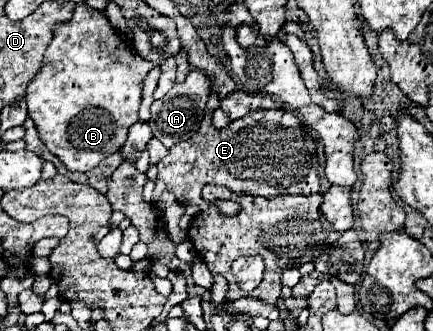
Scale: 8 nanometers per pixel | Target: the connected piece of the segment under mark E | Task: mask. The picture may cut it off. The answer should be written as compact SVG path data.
M267 109L267 111L251 111L249 115L231 121L223 129L215 129L211 125L211 113L205 113L197 135L189 141L181 141L171 147L169 155L157 163L161 179L167 185L181 205L199 205L203 207L201 189L205 185L221 185L235 193L261 195L261 197L277 197L277 195L313 195L321 191L319 185L319 161L317 161L317 143L315 133L291 111L285 109Z

